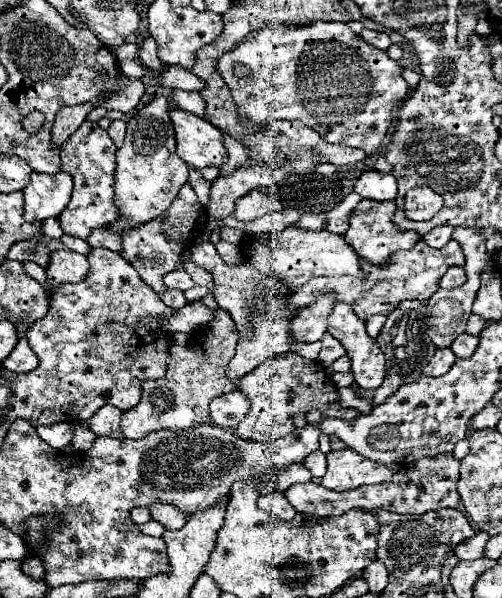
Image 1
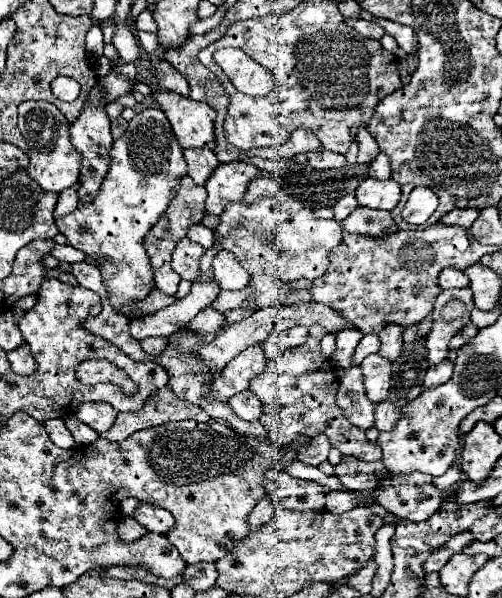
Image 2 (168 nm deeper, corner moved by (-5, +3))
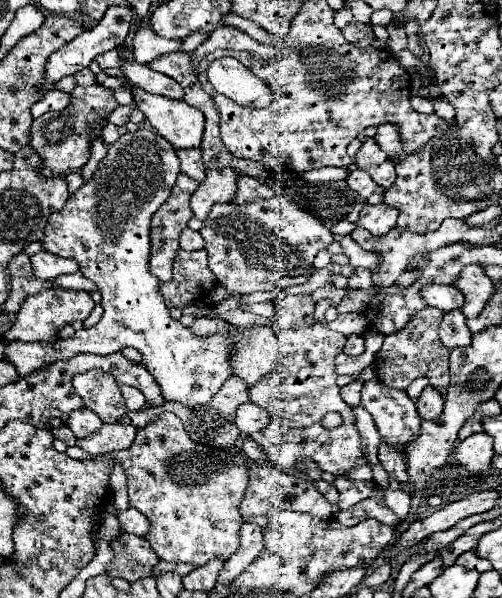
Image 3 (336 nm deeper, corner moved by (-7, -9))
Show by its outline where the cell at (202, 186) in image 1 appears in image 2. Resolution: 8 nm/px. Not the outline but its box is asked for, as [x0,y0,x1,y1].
[184,148,218,186]

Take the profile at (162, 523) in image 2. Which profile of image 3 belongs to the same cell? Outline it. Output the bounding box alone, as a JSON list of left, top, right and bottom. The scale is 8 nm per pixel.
[118,508,150,536]

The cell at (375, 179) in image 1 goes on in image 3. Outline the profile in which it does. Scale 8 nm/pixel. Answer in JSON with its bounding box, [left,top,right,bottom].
[356,204,398,236]

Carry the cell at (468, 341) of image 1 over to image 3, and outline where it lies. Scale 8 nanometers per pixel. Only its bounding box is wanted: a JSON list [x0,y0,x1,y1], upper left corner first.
[438,310,472,350]

